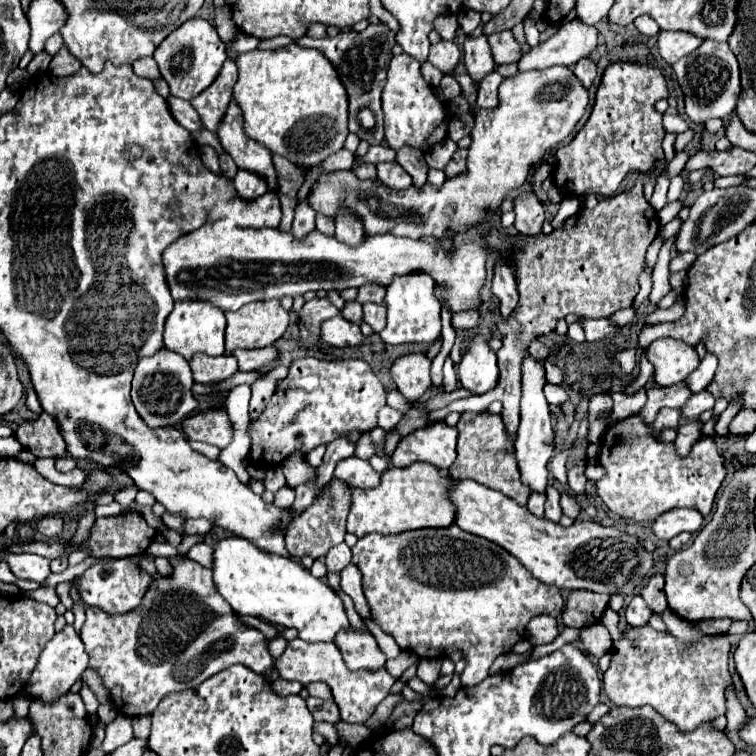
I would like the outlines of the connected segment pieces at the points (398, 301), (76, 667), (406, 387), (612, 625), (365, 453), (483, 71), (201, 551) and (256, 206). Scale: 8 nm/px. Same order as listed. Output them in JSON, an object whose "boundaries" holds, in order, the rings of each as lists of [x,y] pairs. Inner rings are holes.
{"boundaries":[[[[397,276],[387,288],[387,326],[381,338],[387,344],[431,344],[441,336],[441,304],[433,300],[433,282],[429,276]]],[[[65,626],[65,630],[61,630],[59,634],[53,636],[51,642],[47,642],[39,656],[39,662],[31,674],[31,696],[45,704],[57,702],[63,694],[71,690],[71,686],[77,680],[81,680],[81,674],[87,670],[87,666],[89,666],[87,652],[81,644],[79,634],[73,630],[73,626]]],[[[407,354],[395,360],[391,368],[391,376],[397,384],[397,390],[409,402],[419,400],[423,392],[431,386],[429,368],[431,368],[431,360],[425,354]]],[[[607,610],[605,616],[601,618],[601,624],[609,630],[613,642],[617,642],[617,638],[621,638],[621,632],[619,632],[619,628],[617,628],[617,624],[619,624],[619,614],[617,614],[617,612],[609,612],[609,610]]],[[[369,434],[361,436],[361,440],[355,444],[355,456],[363,458],[363,460],[369,460],[375,454],[377,454],[377,446],[375,446],[373,438]]],[[[483,34],[477,38],[465,38],[463,60],[465,60],[467,74],[471,76],[475,88],[479,88],[479,82],[483,80],[483,76],[487,76],[495,70],[495,60],[493,60],[491,48],[489,48],[489,42]]],[[[207,542],[195,544],[195,546],[187,552],[187,556],[189,556],[191,560],[195,560],[197,564],[205,566],[205,568],[211,568],[211,566],[213,566],[213,546],[207,544]]],[[[259,196],[249,204],[249,216],[253,218],[253,228],[277,228],[281,222],[281,204],[277,196]]]]}

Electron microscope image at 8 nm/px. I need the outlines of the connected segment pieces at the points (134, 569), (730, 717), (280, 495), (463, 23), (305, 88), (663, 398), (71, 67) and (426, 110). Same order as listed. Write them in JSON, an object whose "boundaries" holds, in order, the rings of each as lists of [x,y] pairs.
{"boundaries":[[[[121,558],[121,560],[97,562],[89,566],[79,578],[79,594],[87,606],[95,606],[109,616],[119,616],[119,614],[129,614],[139,606],[151,582],[153,578],[147,572],[143,572],[137,562],[129,558]]],[[[727,686],[727,712],[725,712],[725,716],[727,716],[727,730],[737,728],[747,718],[743,706],[739,704],[739,698],[737,698],[733,686]]],[[[285,486],[279,492],[275,492],[275,506],[281,510],[289,510],[293,506],[293,500],[295,500],[295,492],[291,486]]],[[[465,10],[465,12],[459,12],[459,26],[465,34],[471,34],[479,24],[481,24],[481,14],[475,12],[475,10]]],[[[289,44],[277,50],[251,50],[237,58],[237,66],[239,80],[235,84],[233,98],[243,110],[247,136],[265,144],[265,148],[269,148],[273,154],[281,154],[299,166],[315,166],[343,148],[343,142],[349,134],[349,98],[345,86],[337,76],[337,70],[319,50],[301,48],[297,44]]],[[[685,382],[665,386],[665,388],[649,388],[647,390],[647,404],[641,408],[641,416],[647,424],[655,422],[655,416],[663,408],[681,408],[689,400],[691,392]]],[[[63,46],[56,55],[52,57],[49,64],[49,73],[53,76],[63,77],[69,76],[71,72],[77,72],[81,68],[81,64],[77,62],[77,58],[71,56],[71,52],[67,50],[67,46]]],[[[409,54],[391,58],[387,70],[387,84],[383,88],[383,112],[385,112],[385,142],[399,150],[401,146],[413,146],[427,152],[433,144],[447,138],[449,110],[433,94],[433,86],[421,76],[421,62]]]]}

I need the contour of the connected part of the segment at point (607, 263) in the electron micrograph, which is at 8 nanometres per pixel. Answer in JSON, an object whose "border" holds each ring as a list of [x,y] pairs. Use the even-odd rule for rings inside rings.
{"border":[[[637,180],[635,188],[629,192],[615,194],[611,198],[599,200],[595,208],[583,208],[573,214],[559,230],[553,234],[541,236],[525,236],[525,248],[521,248],[521,256],[517,256],[517,286],[519,286],[519,304],[509,320],[499,320],[499,330],[503,334],[503,348],[497,352],[499,358],[499,382],[497,386],[481,396],[471,396],[469,400],[457,400],[449,406],[431,412],[429,424],[443,420],[449,412],[479,412],[487,409],[493,400],[503,404],[503,420],[509,432],[515,432],[520,424],[521,399],[521,344],[527,344],[533,338],[541,338],[555,330],[557,322],[567,314],[577,314],[583,318],[611,318],[617,310],[629,308],[639,292],[639,274],[643,270],[643,260],[649,244],[655,240],[659,232],[659,220],[653,206],[643,196],[643,184]]]}

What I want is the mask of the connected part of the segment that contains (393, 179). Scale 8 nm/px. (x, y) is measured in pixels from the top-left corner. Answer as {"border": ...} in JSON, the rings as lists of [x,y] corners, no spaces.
{"border":[[[379,162],[377,166],[377,178],[383,184],[389,184],[391,188],[409,188],[411,176],[397,164],[397,162]]]}

